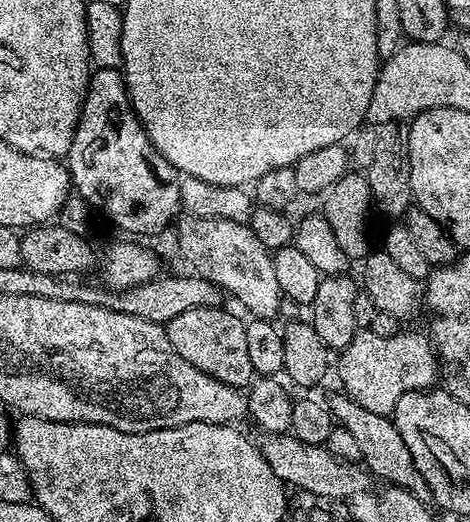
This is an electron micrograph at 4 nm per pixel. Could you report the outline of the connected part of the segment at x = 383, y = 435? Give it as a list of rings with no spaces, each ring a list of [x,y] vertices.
[[[337,392],[330,398],[327,397],[326,403],[339,427],[349,430],[354,439],[357,440],[361,461],[365,469],[375,479],[378,477],[384,480],[383,483],[387,485],[402,487],[425,504],[431,501],[432,495],[429,486],[427,486],[422,474],[417,472],[410,450],[406,447],[406,442],[403,441],[396,424],[389,417],[366,410],[364,406],[358,405],[343,392]]]

